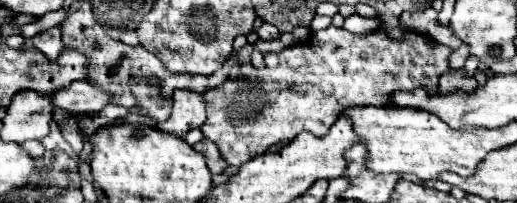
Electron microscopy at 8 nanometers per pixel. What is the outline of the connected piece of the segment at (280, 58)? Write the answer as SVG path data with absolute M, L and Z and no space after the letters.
M330 26L326 30L312 32L306 42L284 48L278 54L264 54L266 68L270 72L268 80L238 80L232 88L212 88L204 94L208 120L202 126L202 132L212 140L230 166L242 166L250 158L264 154L270 146L278 142L294 140L302 130L312 132L314 136L324 136L336 118L352 106L384 106L388 94L396 90L414 90L418 86L428 86L434 90L438 76L450 72L448 58L454 50L432 40L426 34L408 32L402 28L378 28L366 36L356 36L344 28Z

